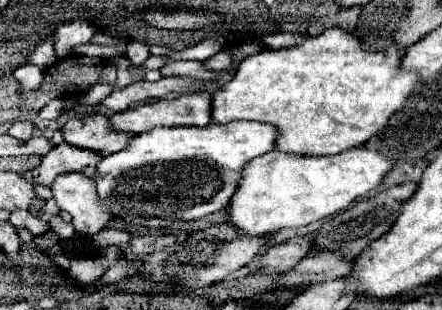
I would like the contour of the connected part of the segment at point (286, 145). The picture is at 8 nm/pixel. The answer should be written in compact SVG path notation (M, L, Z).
M330 28L330 30L324 30L320 36L316 38L306 38L300 46L294 46L294 48L282 48L282 50L262 50L254 56L248 56L240 62L238 66L238 72L234 74L234 78L224 84L222 88L218 88L214 94L212 94L212 122L216 124L228 124L228 122L234 122L234 120L256 120L256 122L266 122L266 124L272 124L276 130L278 130L278 138L276 138L276 150L280 152L286 152L286 154L298 154L298 156L326 156L326 154L340 154L344 150L350 150L350 148L356 148L356 146L362 146L364 142L368 142L372 136L376 136L386 124L388 124L388 118L400 110L404 106L404 102L408 100L408 94L410 90L414 88L416 84L416 74L414 72L402 72L400 70L400 52L396 50L396 46L384 50L384 52L364 52L360 48L360 40L354 38L350 32L342 30L342 28Z

